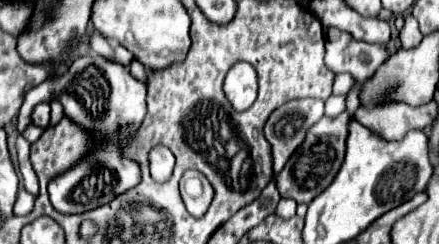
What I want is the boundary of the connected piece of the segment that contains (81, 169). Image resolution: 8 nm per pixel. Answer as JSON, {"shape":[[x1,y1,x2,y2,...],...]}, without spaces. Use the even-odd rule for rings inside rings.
{"shape":[[97,54,75,58,67,66,67,72,63,72,59,78,37,84,25,96,25,102,17,116,19,134,23,134,23,130,29,126,35,102,49,102,53,96,61,100,65,116,75,120,75,124,79,124,95,144,89,154,79,160,79,164,75,164,75,168,61,172,49,182,49,196,53,208,63,214,81,214,97,206,109,204,111,200,115,200,115,196,135,188,141,182,141,168,139,162,125,156,125,148,129,146,127,134,133,136,139,130,139,124,143,122,143,116,147,112,145,84,133,78,125,66,109,62]]}

